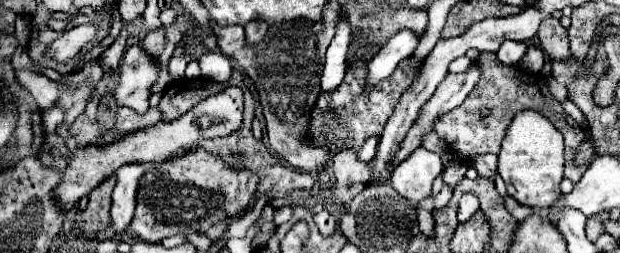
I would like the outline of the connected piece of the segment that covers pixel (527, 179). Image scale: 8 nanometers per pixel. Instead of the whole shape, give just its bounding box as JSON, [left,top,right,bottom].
[498,111,564,209]

